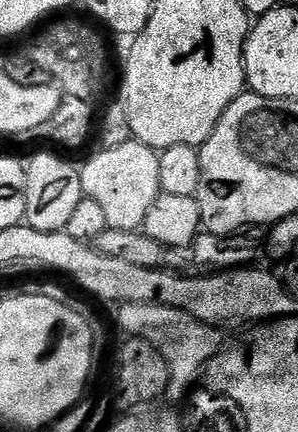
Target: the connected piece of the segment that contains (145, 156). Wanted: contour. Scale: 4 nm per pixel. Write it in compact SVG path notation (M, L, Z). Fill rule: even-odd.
M132 137L105 146L109 147L95 152L85 164L80 164L82 192L103 208L107 227L138 230L144 224L145 211L154 195L161 191L158 152Z

